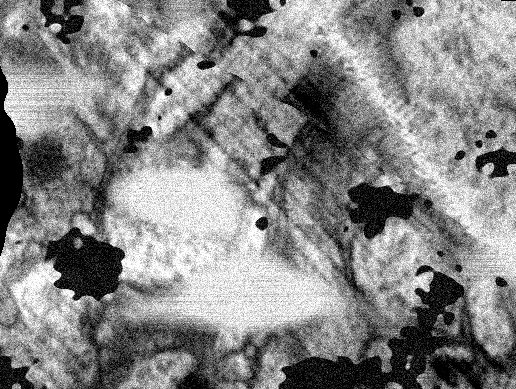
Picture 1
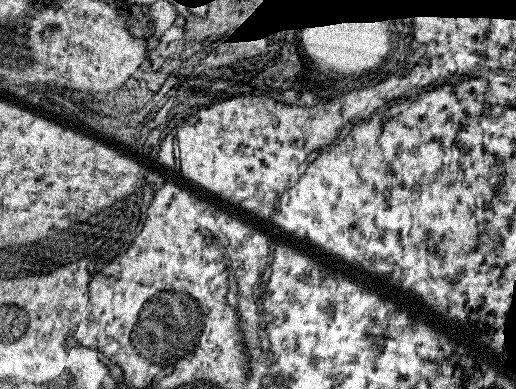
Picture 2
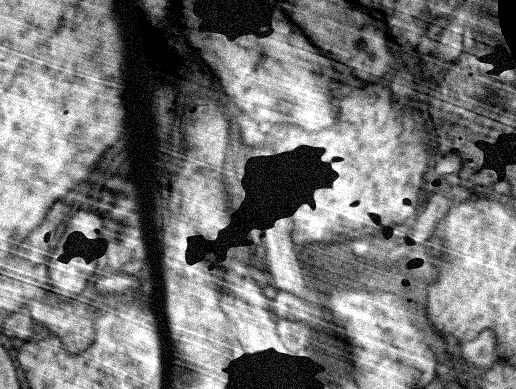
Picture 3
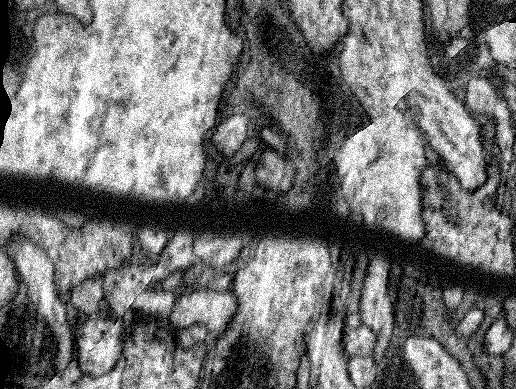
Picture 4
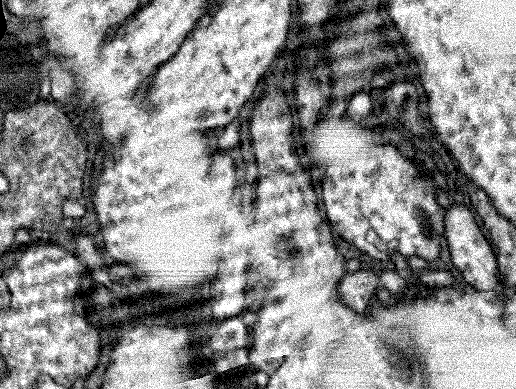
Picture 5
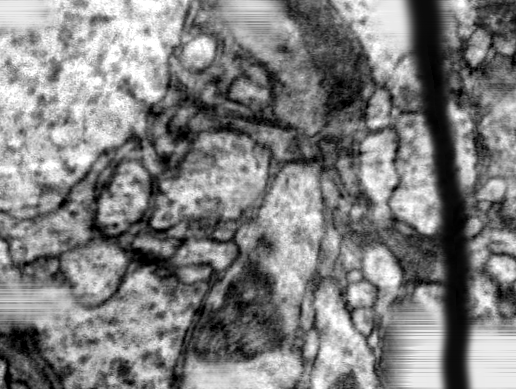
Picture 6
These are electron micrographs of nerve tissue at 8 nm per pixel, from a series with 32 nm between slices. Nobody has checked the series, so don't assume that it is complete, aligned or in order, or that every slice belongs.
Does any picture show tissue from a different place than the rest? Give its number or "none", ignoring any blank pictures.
2

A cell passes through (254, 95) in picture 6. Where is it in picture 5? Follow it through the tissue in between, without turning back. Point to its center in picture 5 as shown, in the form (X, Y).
(361, 105)

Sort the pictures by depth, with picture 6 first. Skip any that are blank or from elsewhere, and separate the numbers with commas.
6, 4, 1, 3, 5

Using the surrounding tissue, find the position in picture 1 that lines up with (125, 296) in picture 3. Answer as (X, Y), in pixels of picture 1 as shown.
(445, 365)

